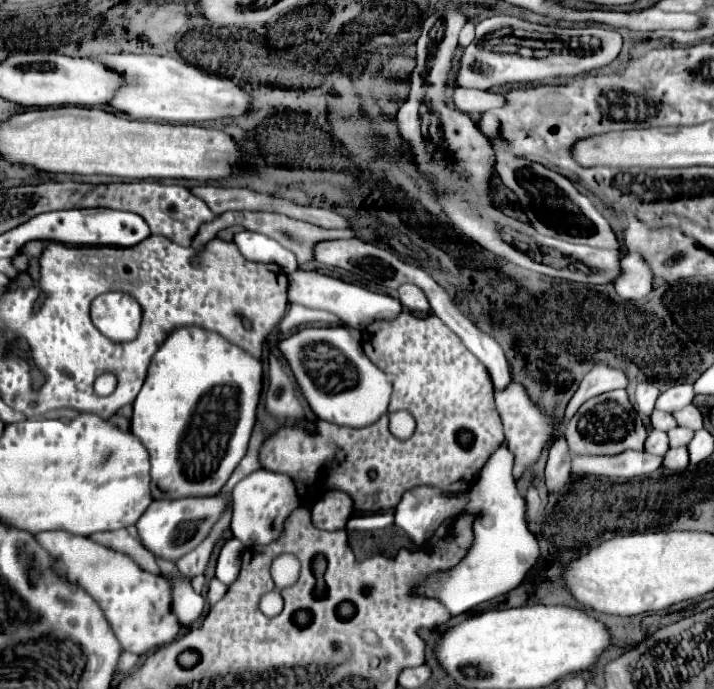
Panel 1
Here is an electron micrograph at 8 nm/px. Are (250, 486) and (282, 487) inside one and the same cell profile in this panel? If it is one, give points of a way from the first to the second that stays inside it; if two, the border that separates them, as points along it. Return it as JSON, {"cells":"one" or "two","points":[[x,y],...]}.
{"cells":"one","points":[[250,484],[269,479]]}

